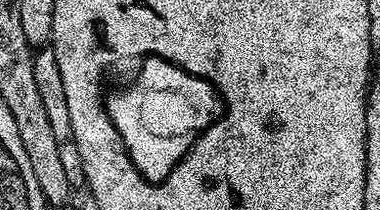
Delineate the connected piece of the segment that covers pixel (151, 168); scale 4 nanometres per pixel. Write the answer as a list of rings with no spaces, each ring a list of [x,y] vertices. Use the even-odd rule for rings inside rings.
[[[148,56],[142,59],[140,66],[143,67],[140,68],[139,75],[124,90],[119,90],[112,98],[110,95],[106,99],[107,111],[137,172],[141,172],[146,182],[163,182],[171,175],[175,165],[188,154],[200,134],[213,125],[217,116],[224,113],[225,107],[210,82],[196,74],[185,72],[163,58]]]

